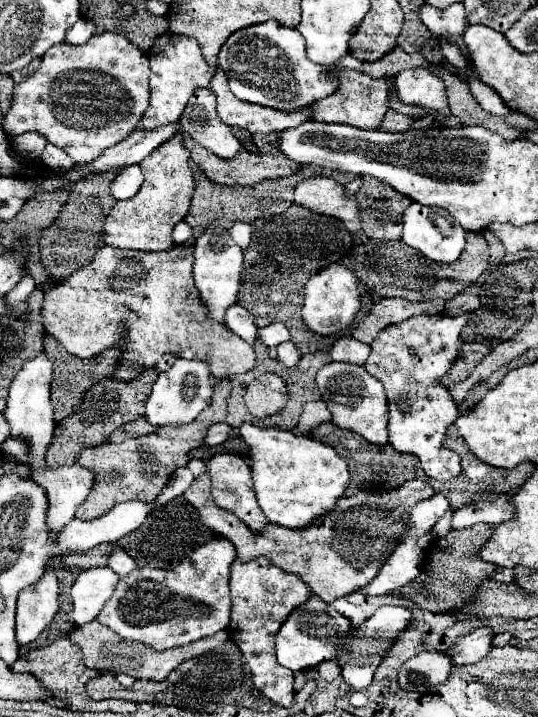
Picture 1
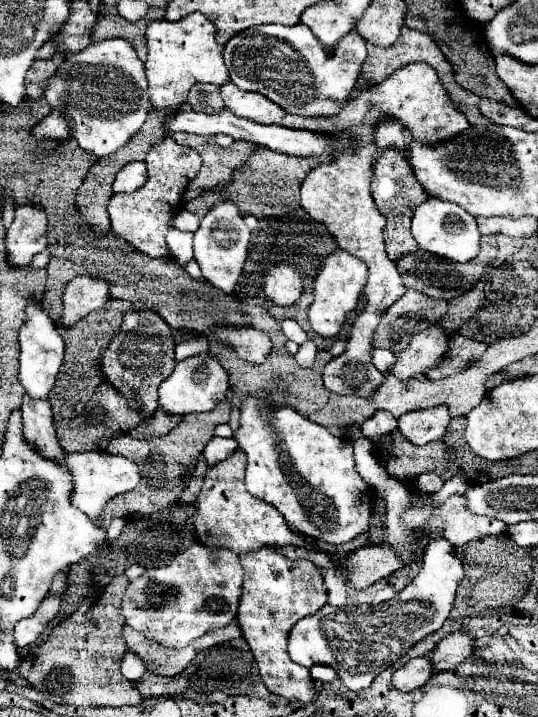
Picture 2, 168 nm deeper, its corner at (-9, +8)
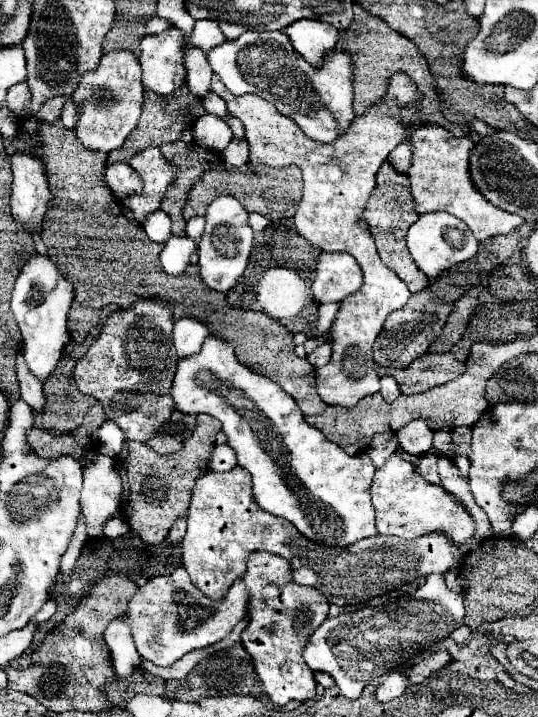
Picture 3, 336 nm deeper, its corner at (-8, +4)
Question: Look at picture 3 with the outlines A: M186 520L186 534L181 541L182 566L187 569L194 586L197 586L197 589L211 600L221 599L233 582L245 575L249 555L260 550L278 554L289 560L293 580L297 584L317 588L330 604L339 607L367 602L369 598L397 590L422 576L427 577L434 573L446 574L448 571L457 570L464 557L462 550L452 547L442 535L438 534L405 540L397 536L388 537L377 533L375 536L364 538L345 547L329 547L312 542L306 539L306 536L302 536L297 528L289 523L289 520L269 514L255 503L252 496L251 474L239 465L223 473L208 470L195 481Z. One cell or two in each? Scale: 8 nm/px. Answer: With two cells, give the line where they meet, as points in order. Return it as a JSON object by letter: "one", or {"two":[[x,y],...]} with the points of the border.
{"A":"one"}

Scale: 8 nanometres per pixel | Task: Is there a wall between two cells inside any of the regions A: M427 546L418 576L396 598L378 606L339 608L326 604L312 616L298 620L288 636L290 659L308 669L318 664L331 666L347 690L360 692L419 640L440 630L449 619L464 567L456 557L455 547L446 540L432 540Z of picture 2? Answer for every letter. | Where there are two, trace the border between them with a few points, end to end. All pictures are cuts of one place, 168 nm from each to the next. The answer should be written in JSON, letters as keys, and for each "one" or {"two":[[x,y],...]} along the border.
{"A":"one"}

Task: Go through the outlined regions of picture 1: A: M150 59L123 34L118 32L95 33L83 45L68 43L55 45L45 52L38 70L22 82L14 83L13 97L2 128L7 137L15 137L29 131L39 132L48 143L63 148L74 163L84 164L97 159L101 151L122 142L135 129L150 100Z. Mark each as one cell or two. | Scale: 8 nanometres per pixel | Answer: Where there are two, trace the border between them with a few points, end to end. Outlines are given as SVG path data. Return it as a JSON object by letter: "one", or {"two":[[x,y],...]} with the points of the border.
{"A":"one"}

